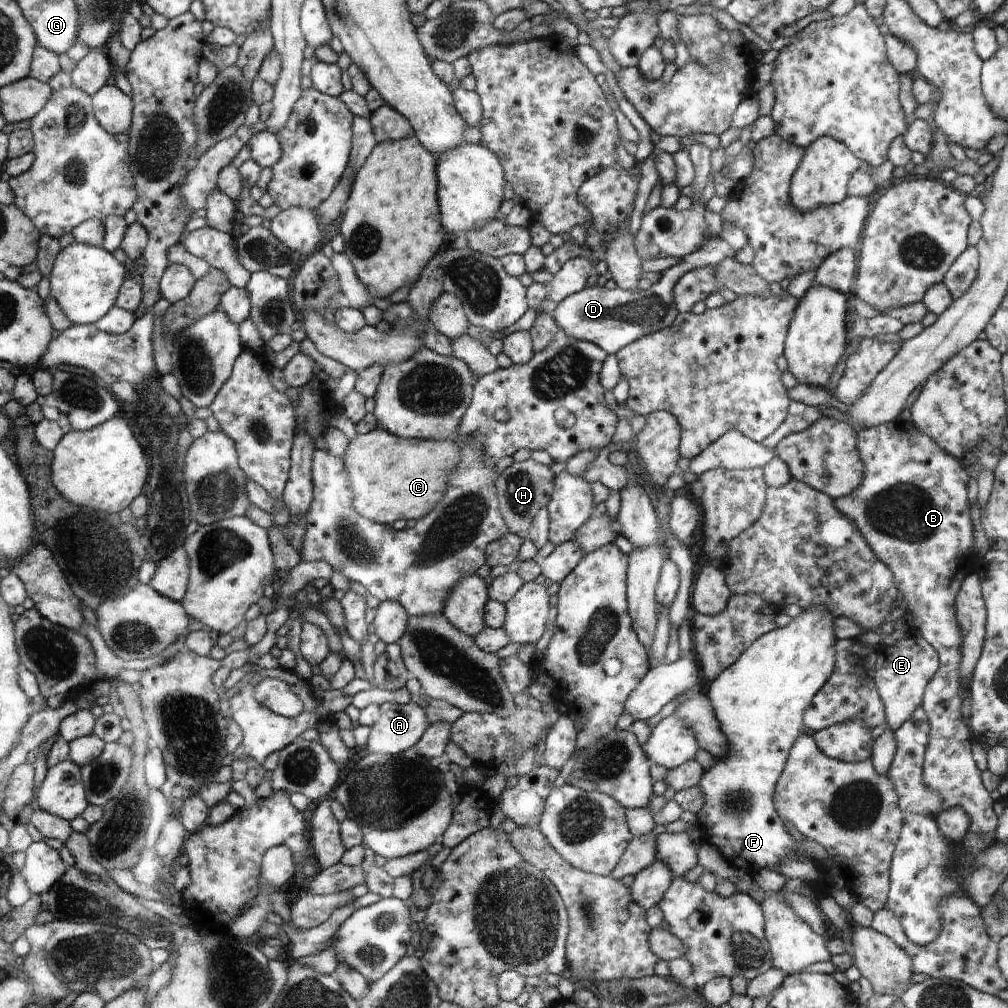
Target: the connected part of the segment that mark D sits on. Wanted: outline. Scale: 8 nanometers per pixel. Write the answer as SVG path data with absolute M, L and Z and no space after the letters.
M709 238L700 250L681 259L680 264L661 272L660 280L646 290L623 290L619 287L608 290L598 285L585 288L562 300L550 315L556 325L571 338L592 342L609 354L617 355L632 342L648 334L668 330L673 325L680 314L675 302L675 288L684 274L705 265L716 267L724 258L736 254L728 242L720 238Z

